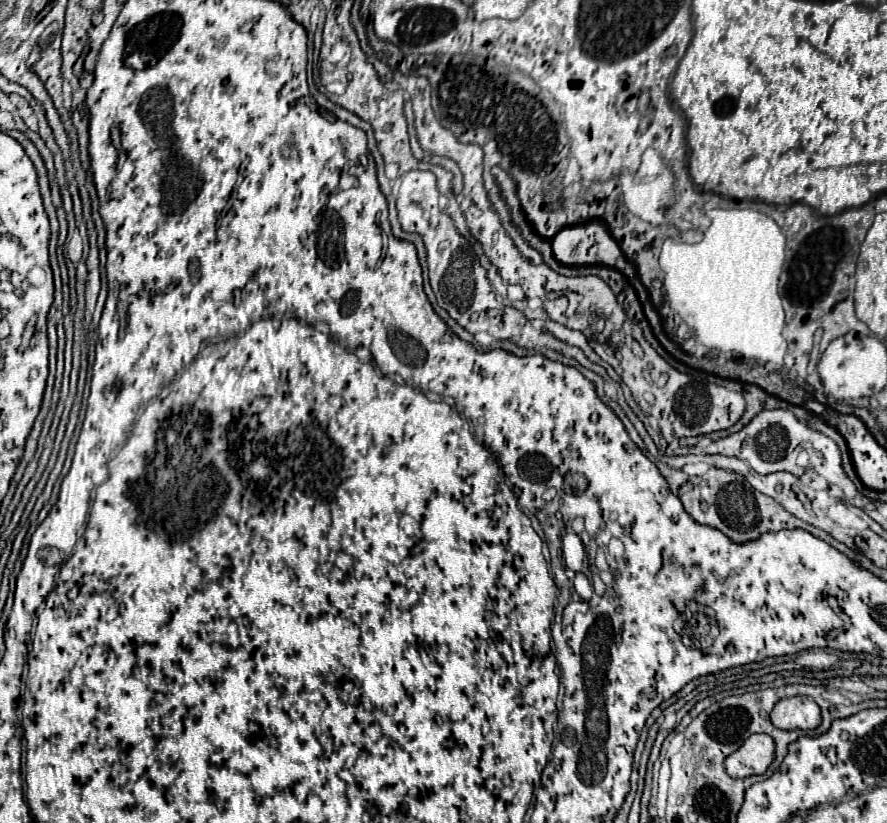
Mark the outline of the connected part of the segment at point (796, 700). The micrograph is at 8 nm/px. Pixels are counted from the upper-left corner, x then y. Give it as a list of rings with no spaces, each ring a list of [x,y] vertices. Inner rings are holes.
[[[793,696],[783,698],[779,704],[775,704],[771,710],[771,722],[781,730],[811,730],[819,726],[821,712],[813,700],[805,696]]]

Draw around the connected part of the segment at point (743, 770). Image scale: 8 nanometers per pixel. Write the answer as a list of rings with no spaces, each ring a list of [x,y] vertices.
[[[767,734],[749,736],[731,756],[725,760],[727,774],[731,778],[745,778],[751,774],[763,774],[773,760],[775,742]]]

